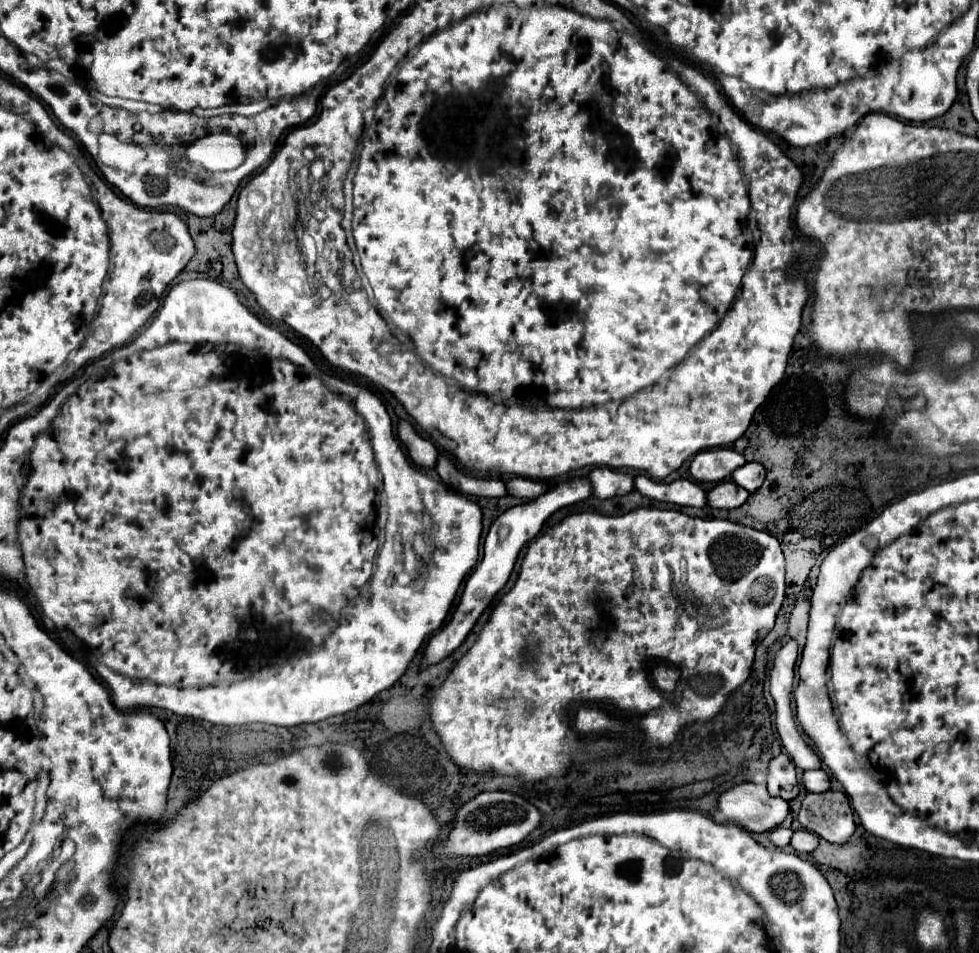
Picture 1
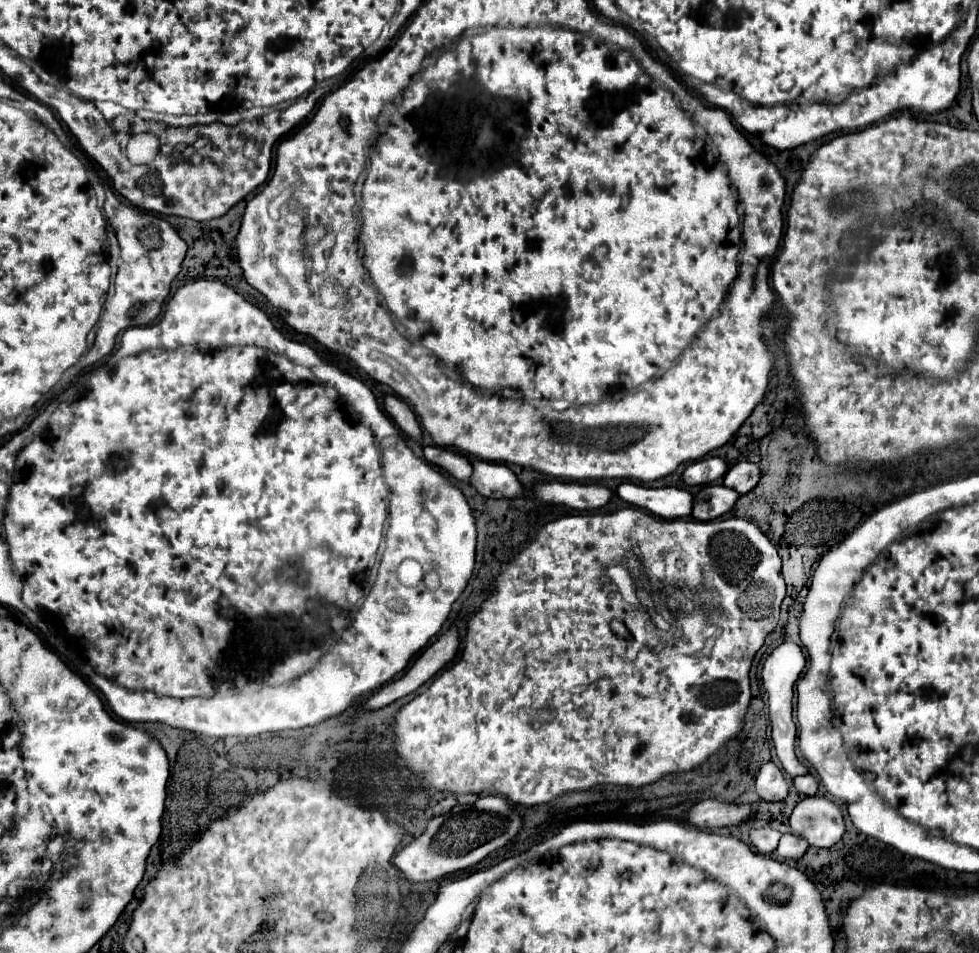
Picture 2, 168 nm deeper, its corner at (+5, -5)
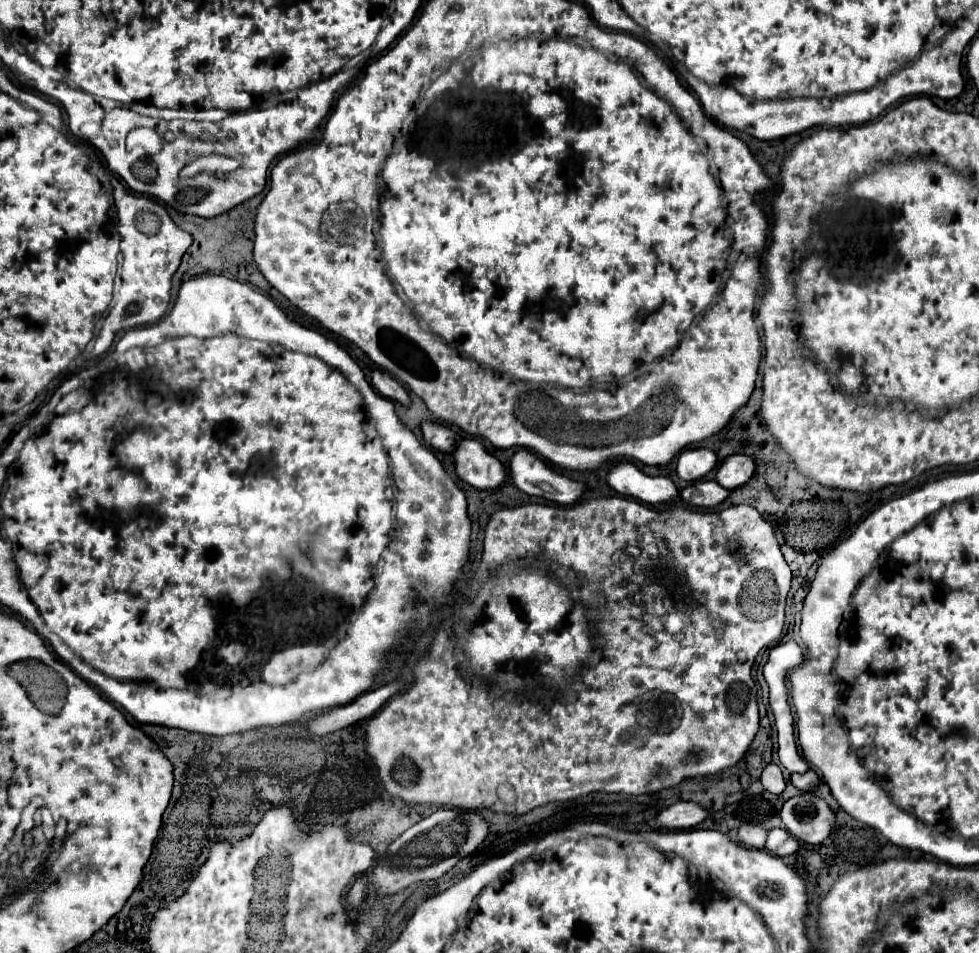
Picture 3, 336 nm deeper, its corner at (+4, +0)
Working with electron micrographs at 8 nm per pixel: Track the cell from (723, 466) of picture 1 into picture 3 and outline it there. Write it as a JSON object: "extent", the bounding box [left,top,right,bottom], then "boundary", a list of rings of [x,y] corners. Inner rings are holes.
{"extent":[677,448,717,482],"boundary":[[[707,448],[685,450],[679,454],[679,460],[677,460],[677,476],[681,480],[695,482],[695,480],[701,480],[703,476],[707,476],[715,466],[717,466],[715,452],[711,452]]]}

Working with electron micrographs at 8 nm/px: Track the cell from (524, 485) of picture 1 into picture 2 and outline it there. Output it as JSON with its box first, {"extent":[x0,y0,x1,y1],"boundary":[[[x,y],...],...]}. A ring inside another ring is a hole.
{"extent":[470,461,522,497],"boundary":[[[472,461],[472,477],[470,485],[484,497],[518,497],[522,495],[522,485],[518,483],[516,475],[502,463],[490,461]]]}

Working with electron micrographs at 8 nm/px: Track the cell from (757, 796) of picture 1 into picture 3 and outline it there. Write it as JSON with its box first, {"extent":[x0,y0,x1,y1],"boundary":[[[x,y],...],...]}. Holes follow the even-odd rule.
{"extent":[657,802,709,830],"boundary":[[[675,802],[673,806],[659,812],[657,822],[659,826],[681,830],[681,828],[693,828],[701,824],[709,816],[709,810],[703,804],[697,802]]]}

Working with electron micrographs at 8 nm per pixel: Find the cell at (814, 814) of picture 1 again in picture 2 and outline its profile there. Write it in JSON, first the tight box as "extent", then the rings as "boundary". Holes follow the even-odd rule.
{"extent":[788,797,844,847],"boundary":[[[826,797],[802,799],[794,807],[788,823],[794,835],[806,839],[814,847],[832,847],[844,835],[842,811]]]}

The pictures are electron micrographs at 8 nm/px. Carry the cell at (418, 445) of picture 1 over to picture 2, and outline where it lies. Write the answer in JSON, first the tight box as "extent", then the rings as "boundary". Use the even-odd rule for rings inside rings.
{"extent":[384,395,420,439],"boundary":[[[386,395],[384,409],[406,435],[410,435],[412,439],[420,439],[420,425],[416,421],[412,409],[404,401],[400,401],[396,395]]]}

